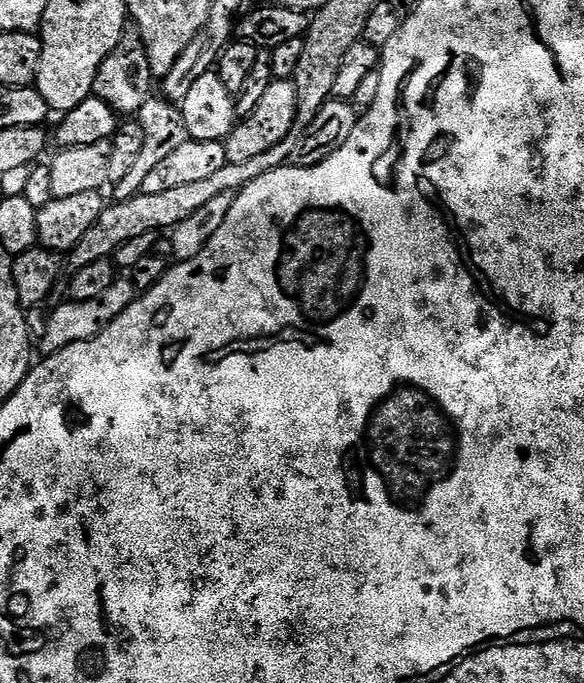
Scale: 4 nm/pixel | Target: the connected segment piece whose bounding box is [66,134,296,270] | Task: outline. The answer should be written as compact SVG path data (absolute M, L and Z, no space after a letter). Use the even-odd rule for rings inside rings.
M288 135L274 150L266 150L266 154L258 154L258 158L250 158L250 162L228 163L222 166L211 178L202 178L198 182L186 182L182 186L174 186L171 190L162 190L159 194L142 194L139 192L129 200L117 200L109 203L98 214L98 222L82 234L82 242L78 242L67 257L69 269L75 270L82 266L90 266L90 262L109 259L130 238L138 238L138 234L159 233L161 230L171 230L180 222L190 218L196 210L200 210L206 202L218 195L235 194L244 188L254 178L262 178L262 174L270 174L276 168L283 168L289 163L296 149L296 136Z

